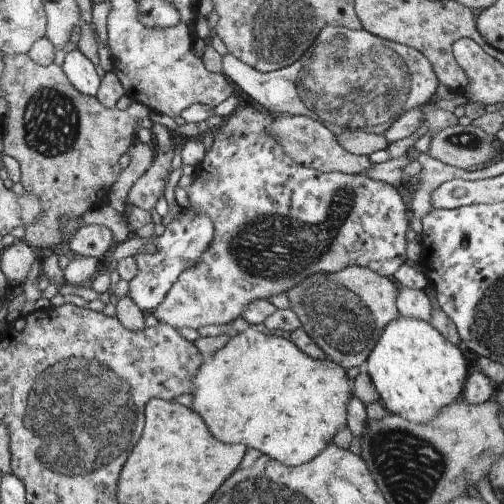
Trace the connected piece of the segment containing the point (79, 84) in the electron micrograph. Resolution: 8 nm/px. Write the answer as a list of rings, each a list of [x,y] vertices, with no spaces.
[[[74,49],[66,54],[63,68],[69,81],[82,94],[97,94],[98,88],[102,85],[101,77],[96,73],[95,64],[80,49]]]

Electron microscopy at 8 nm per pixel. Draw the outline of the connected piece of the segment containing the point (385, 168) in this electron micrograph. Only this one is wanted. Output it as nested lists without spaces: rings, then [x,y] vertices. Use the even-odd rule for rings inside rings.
[[[404,154],[383,163],[373,163],[372,168],[365,174],[368,178],[372,178],[372,180],[388,183],[396,188],[400,197],[404,200],[406,209],[409,210],[412,208],[414,198],[410,191],[405,187],[403,170],[410,160],[411,158],[409,158],[407,154]]]

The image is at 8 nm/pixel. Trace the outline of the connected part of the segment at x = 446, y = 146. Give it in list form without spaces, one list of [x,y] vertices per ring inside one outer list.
[[[454,125],[440,130],[430,140],[430,148],[428,156],[435,158],[444,164],[459,169],[474,170],[475,168],[482,167],[491,163],[498,157],[498,151],[494,148],[494,135],[488,135],[480,128],[473,125]]]

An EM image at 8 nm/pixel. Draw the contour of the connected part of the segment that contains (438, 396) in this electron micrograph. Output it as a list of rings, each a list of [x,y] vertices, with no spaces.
[[[400,317],[382,332],[363,369],[390,412],[416,424],[428,424],[443,406],[457,401],[470,373],[460,346],[446,340],[429,321]]]

